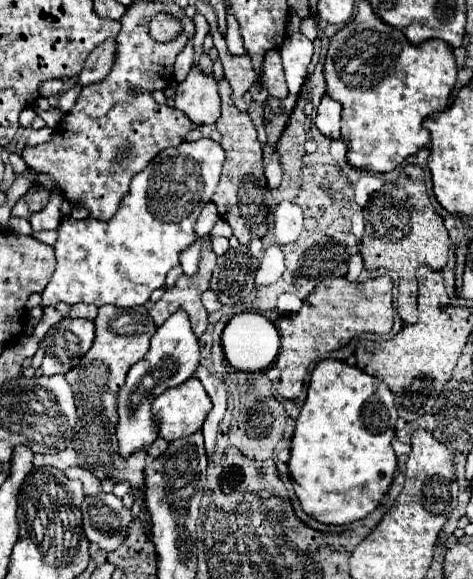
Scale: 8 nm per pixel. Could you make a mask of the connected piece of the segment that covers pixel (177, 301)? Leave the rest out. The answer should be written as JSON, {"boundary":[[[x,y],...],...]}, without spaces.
{"boundary":[[[205,242],[201,248],[201,260],[199,260],[199,272],[195,276],[179,276],[173,288],[169,288],[161,300],[153,304],[149,314],[153,316],[155,324],[161,326],[171,312],[177,308],[187,310],[191,318],[191,326],[197,336],[201,336],[207,328],[207,312],[203,310],[203,304],[199,296],[209,288],[211,272],[215,268],[215,252],[211,250],[211,242]]]}

